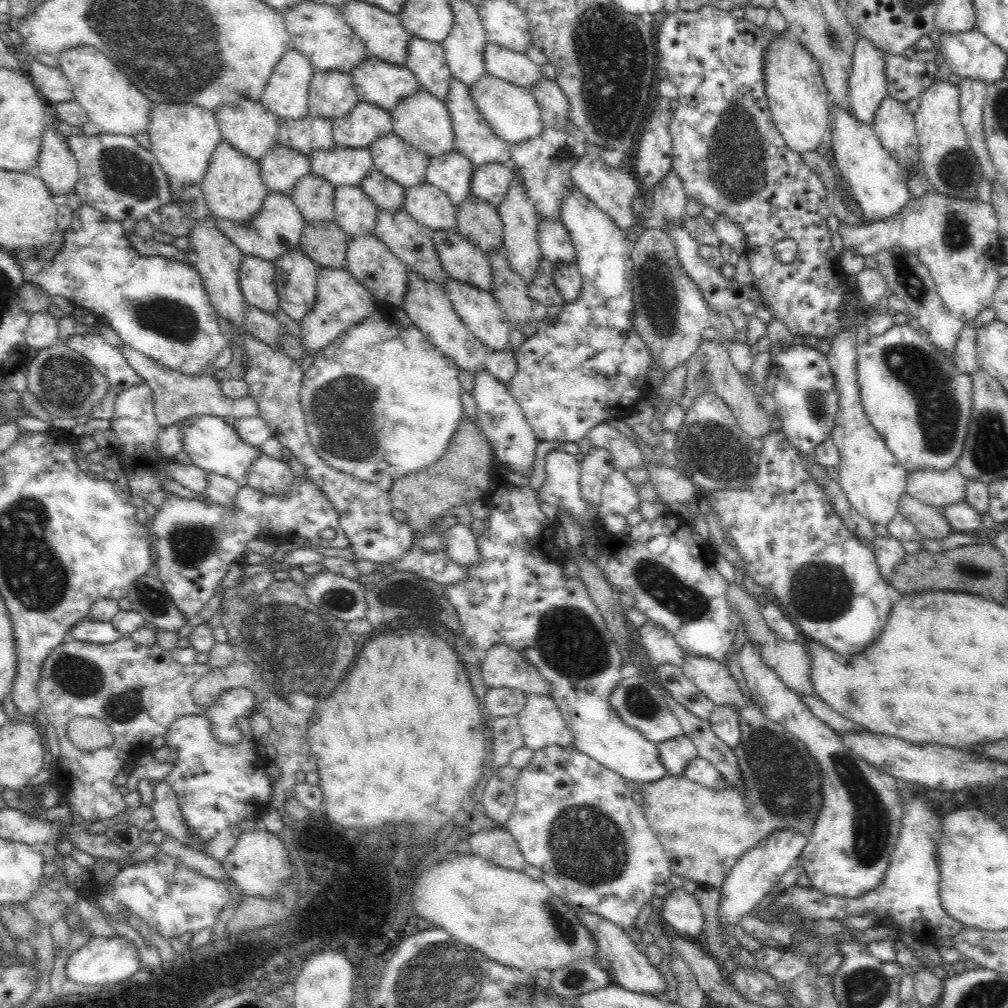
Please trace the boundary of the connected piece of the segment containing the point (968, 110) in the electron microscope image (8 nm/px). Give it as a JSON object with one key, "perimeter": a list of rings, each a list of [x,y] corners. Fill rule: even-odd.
{"perimeter":[[[964,77],[960,79],[961,82],[957,85],[959,89],[959,117],[962,126],[967,131],[969,147],[974,151],[982,166],[984,179],[992,184],[994,181],[998,181],[998,174],[988,155],[984,131],[982,131],[983,103],[988,85],[977,78]]]}

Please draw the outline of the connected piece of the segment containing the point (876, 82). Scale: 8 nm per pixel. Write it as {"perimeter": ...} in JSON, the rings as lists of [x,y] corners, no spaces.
{"perimeter":[[[857,34],[849,77],[849,100],[853,115],[870,125],[874,112],[887,96],[886,55],[870,39]]]}

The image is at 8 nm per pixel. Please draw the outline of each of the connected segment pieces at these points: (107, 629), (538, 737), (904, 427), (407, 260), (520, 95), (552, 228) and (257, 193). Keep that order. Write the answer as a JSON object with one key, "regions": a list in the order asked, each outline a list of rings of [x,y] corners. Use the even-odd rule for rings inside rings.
{"regions":[[[[85,617],[78,620],[70,630],[68,630],[69,640],[78,640],[79,642],[90,642],[92,644],[109,644],[119,640],[121,635],[110,621],[98,622]]],[[[527,694],[526,704],[517,717],[528,748],[536,751],[550,745],[574,747],[572,731],[552,697]]],[[[909,324],[894,325],[884,334],[870,336],[867,343],[858,344],[857,379],[863,409],[872,427],[882,435],[886,448],[900,461],[907,475],[920,469],[947,471],[956,466],[971,423],[972,377],[960,372],[953,357],[939,348]]],[[[405,209],[397,210],[395,213],[379,210],[376,217],[375,235],[380,239],[390,252],[393,252],[408,268],[433,283],[446,286],[451,276],[445,271],[437,255],[435,244],[432,240],[433,231],[428,227],[416,222]]],[[[486,74],[472,90],[469,90],[469,94],[492,131],[510,146],[537,137],[545,126],[541,119],[540,108],[530,92],[506,80]]],[[[560,218],[555,221],[539,221],[537,233],[541,253],[552,263],[552,268],[560,263],[577,262],[574,243]]],[[[224,141],[215,148],[211,159],[208,174],[200,184],[210,214],[217,219],[247,225],[259,214],[269,193],[261,180],[259,164]]]]}

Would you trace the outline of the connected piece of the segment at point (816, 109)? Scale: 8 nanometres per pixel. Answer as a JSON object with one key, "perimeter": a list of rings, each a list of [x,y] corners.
{"perimeter":[[[781,34],[780,40],[772,42],[766,50],[766,77],[764,77],[764,82],[766,82],[766,97],[773,124],[780,131],[786,147],[790,149],[790,152],[798,153],[798,156],[807,152],[818,152],[819,144],[826,141],[831,119],[829,112],[832,105],[819,65],[814,61],[810,52],[804,49],[803,44],[791,42],[782,37]]]}

